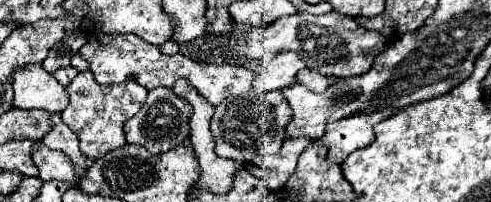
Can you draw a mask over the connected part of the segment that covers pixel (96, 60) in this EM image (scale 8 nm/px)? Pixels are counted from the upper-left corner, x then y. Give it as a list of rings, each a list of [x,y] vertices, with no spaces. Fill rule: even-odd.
[[[97,35],[89,37],[87,43],[79,49],[79,55],[89,63],[89,71],[101,85],[115,85],[123,81],[135,81],[147,91],[155,87],[173,87],[175,81],[185,79],[199,95],[205,97],[207,103],[219,105],[225,97],[241,97],[253,83],[253,71],[239,65],[211,65],[193,61],[181,53],[165,55],[159,47],[141,41],[137,35]]]

